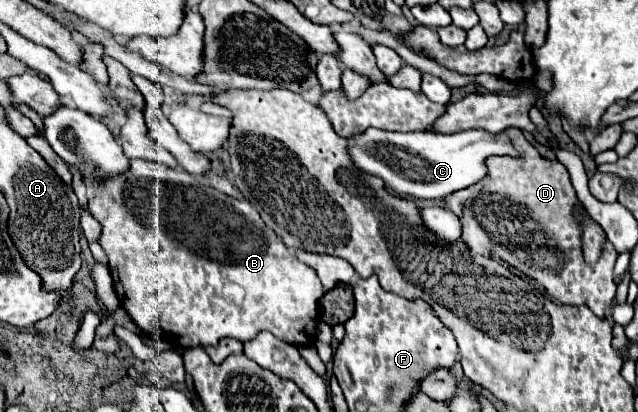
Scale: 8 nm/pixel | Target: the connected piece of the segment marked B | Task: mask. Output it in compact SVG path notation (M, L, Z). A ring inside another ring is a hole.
M130 160L126 174L92 190L94 198L88 206L102 224L100 246L110 258L116 296L146 336L182 348L218 346L222 338L246 342L262 330L294 346L308 346L316 340L318 300L326 290L322 290L316 272L284 246L250 202L226 196L184 170L172 170L150 160Z

